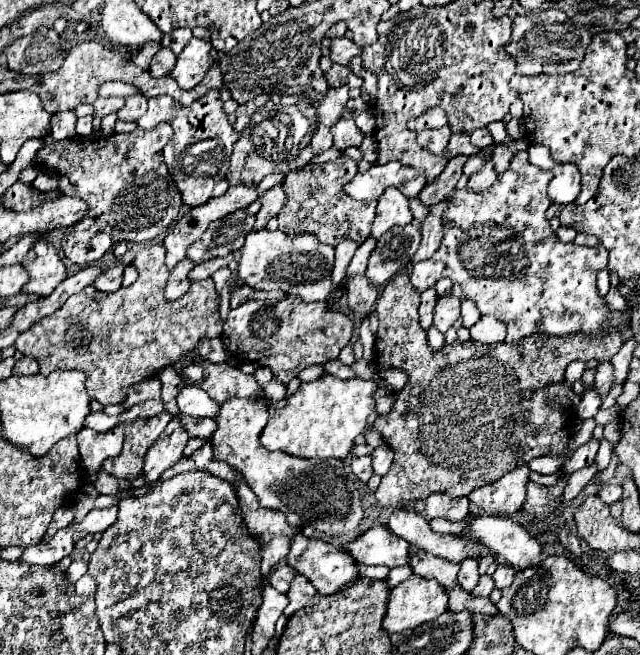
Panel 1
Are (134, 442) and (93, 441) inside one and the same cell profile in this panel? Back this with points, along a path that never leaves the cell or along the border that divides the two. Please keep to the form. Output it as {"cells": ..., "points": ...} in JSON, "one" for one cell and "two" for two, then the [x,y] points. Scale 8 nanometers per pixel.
{"cells":"two","points":[[101,469],[104,460],[118,456],[122,451],[125,438],[124,426]]}

